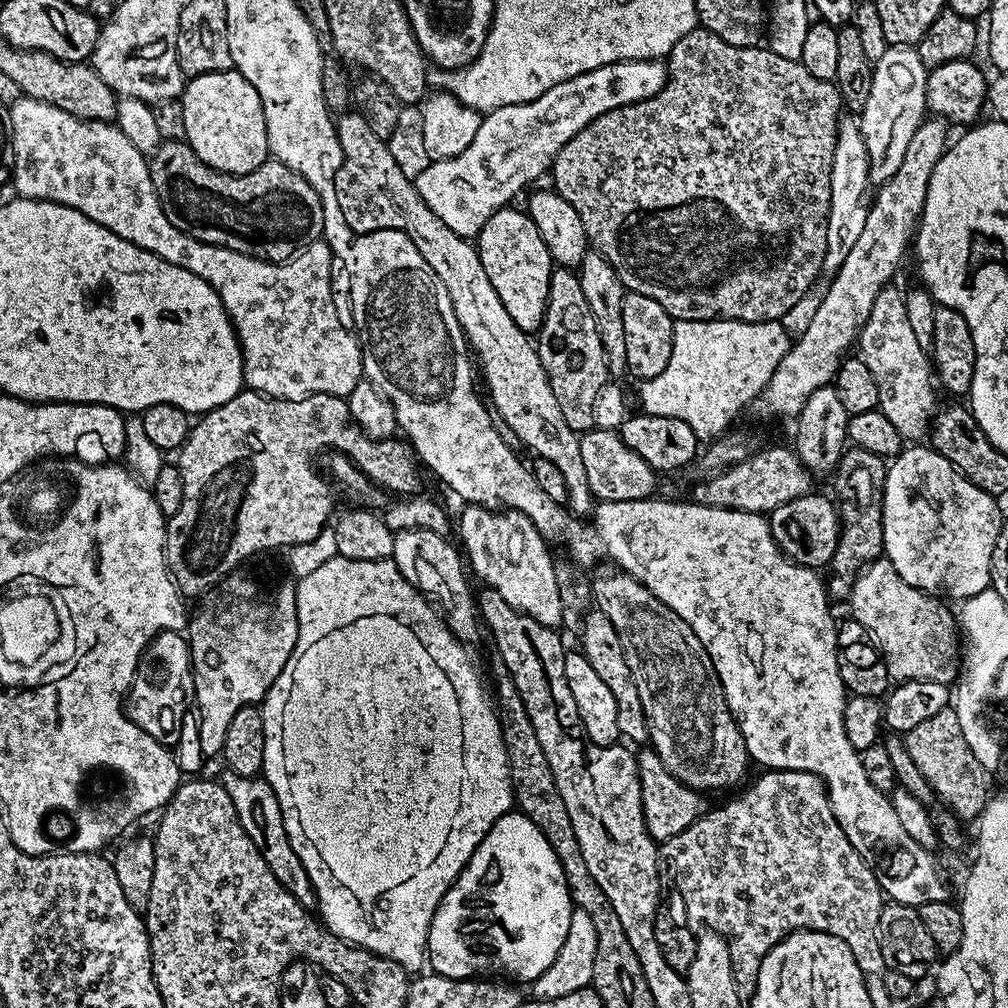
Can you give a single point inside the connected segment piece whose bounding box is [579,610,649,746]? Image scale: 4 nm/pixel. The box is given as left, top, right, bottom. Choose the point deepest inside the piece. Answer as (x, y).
(600, 644)

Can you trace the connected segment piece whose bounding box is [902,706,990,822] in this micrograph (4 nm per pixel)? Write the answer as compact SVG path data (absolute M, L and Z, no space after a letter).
M955 707L938 710L938 714L914 726L914 730L903 733L902 739L906 750L910 750L910 758L914 758L914 766L922 770L926 782L937 797L951 808L961 821L975 821L983 813L984 805L990 799L989 773L978 762L974 750L966 746L966 738L962 735L962 726L958 723Z

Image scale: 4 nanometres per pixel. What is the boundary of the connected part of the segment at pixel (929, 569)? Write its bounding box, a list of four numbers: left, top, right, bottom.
[883,446,1002,602]

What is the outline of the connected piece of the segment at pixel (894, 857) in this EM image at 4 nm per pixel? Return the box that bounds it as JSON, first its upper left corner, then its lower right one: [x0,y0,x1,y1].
[594,499,950,904]

